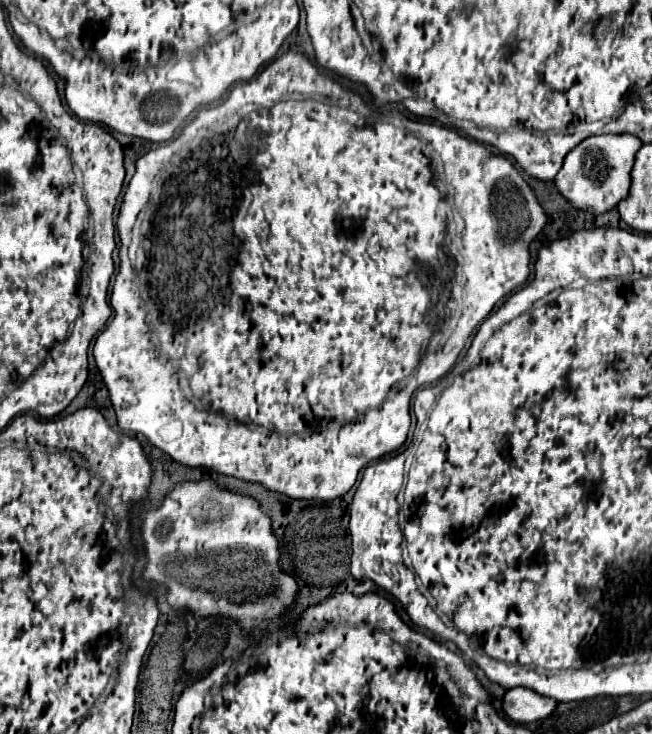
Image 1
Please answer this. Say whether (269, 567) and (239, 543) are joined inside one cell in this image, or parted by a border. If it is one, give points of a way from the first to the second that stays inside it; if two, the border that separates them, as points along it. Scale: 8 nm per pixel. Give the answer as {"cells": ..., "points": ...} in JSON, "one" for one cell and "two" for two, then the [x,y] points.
{"cells":"one","points":[[258,554]]}

